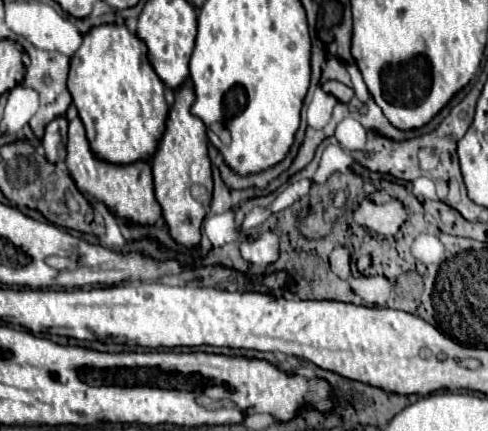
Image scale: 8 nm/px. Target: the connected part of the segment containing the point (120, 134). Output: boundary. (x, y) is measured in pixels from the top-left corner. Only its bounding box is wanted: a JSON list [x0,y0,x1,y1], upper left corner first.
[68,24,168,164]

